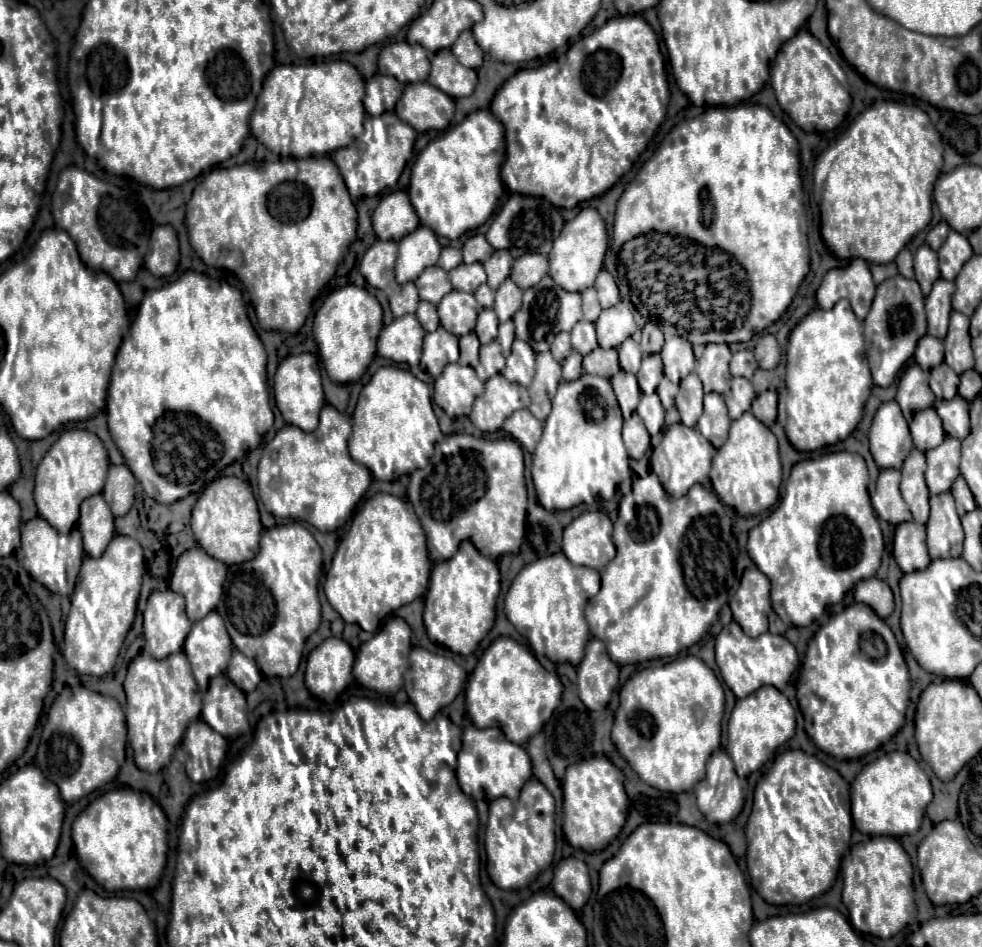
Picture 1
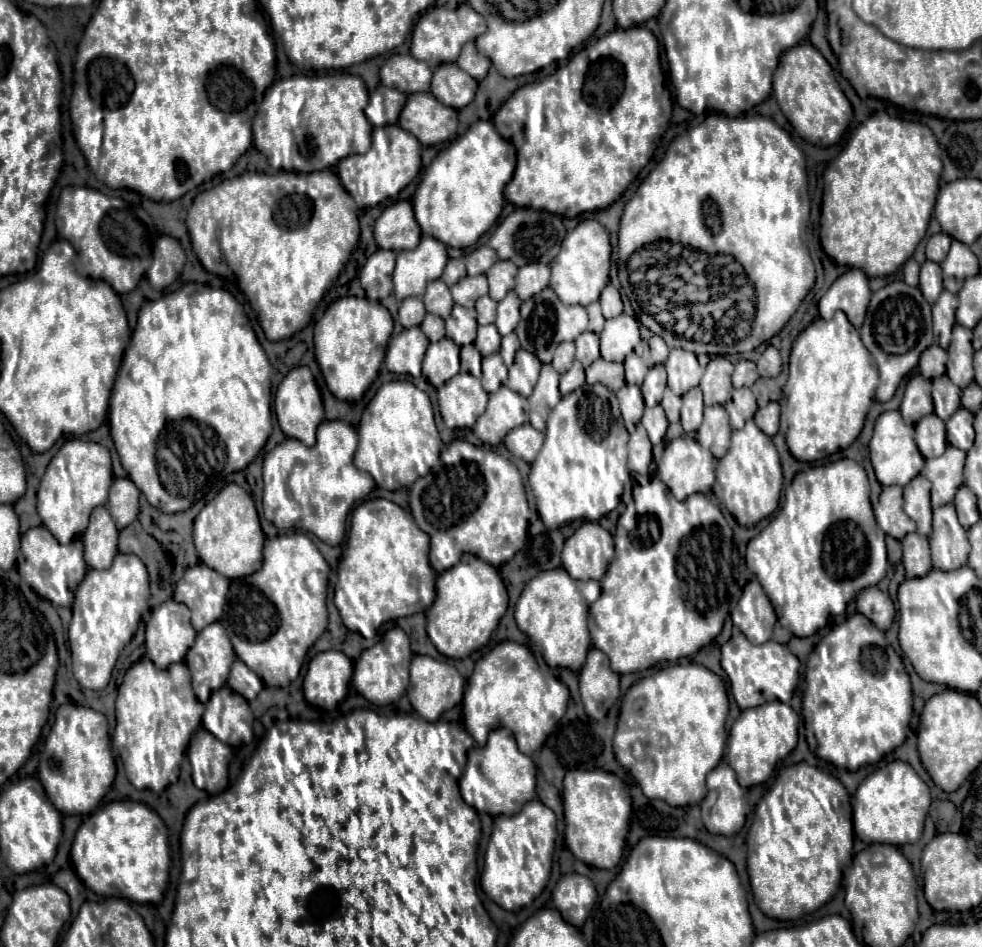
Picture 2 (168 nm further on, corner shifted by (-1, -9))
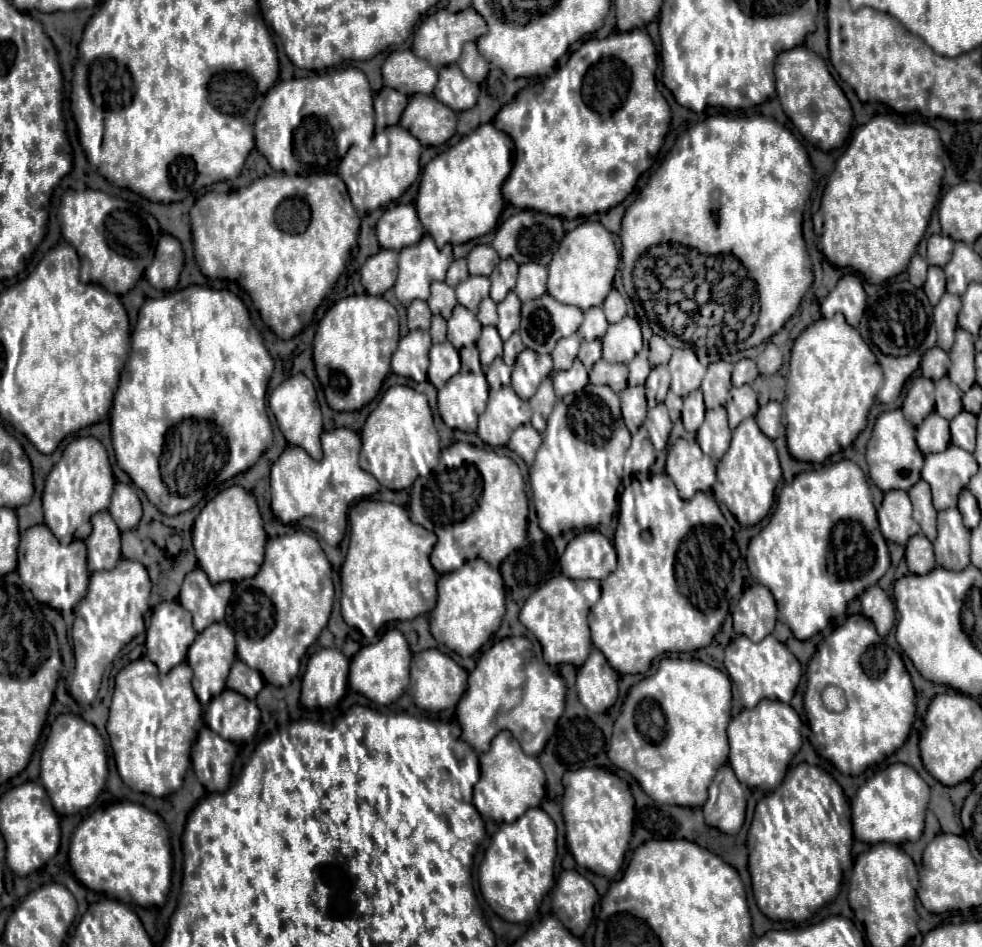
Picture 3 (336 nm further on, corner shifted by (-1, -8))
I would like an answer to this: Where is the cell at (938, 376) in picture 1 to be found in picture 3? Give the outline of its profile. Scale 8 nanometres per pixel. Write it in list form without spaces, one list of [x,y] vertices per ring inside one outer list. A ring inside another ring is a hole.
[[[947,376],[935,383],[937,388],[937,404],[935,404],[935,412],[947,420],[951,420],[953,416],[957,416],[957,412],[963,410],[961,406],[962,391]]]

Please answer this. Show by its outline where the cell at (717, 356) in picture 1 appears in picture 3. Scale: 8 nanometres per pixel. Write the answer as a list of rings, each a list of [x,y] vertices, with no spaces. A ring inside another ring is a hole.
[[[719,360],[719,362],[709,364],[703,384],[701,384],[707,408],[723,406],[727,402],[727,396],[731,390],[731,372],[733,372],[733,364],[729,362]]]

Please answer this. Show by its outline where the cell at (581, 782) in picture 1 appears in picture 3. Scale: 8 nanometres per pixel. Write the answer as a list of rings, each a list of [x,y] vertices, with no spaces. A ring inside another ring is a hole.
[[[584,767],[578,770],[569,770],[563,776],[563,794],[561,801],[562,815],[567,828],[567,844],[569,850],[575,858],[575,862],[583,868],[589,868],[591,872],[599,874],[599,876],[607,876],[613,878],[625,858],[625,850],[629,846],[631,840],[631,832],[633,832],[633,796],[629,792],[629,788],[625,784],[619,782],[619,777],[614,773],[602,767]]]

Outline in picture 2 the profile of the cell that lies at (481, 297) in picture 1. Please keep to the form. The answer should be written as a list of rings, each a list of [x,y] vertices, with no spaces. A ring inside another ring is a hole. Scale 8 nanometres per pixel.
[[[489,295],[481,297],[481,299],[477,301],[475,309],[477,309],[477,321],[479,321],[479,325],[495,323],[495,309],[497,309],[497,303],[495,303]]]

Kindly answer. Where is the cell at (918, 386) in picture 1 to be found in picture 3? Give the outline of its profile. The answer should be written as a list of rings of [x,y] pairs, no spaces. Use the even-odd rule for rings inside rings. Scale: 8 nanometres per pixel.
[[[923,376],[913,378],[913,382],[911,382],[909,390],[907,390],[905,402],[901,406],[905,418],[913,426],[919,426],[921,420],[925,420],[925,416],[929,412],[933,412],[933,406],[935,406],[935,388],[933,388],[933,382],[925,380]]]

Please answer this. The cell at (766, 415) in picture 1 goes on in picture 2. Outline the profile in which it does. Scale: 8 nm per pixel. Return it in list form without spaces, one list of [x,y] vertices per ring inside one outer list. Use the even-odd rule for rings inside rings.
[[[773,401],[773,403],[765,405],[765,407],[761,407],[755,413],[755,423],[765,435],[773,437],[779,431],[779,403]]]

